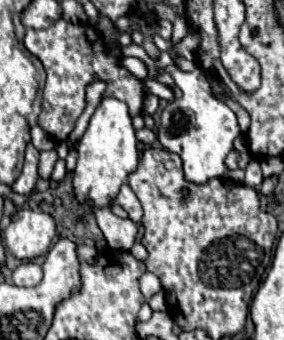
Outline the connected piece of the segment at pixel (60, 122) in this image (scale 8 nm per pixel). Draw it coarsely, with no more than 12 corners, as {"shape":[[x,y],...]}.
{"shape":[[61,18],[27,28],[25,46],[47,72],[39,126],[65,140],[85,86],[141,114],[141,80],[107,52],[89,24]]}

